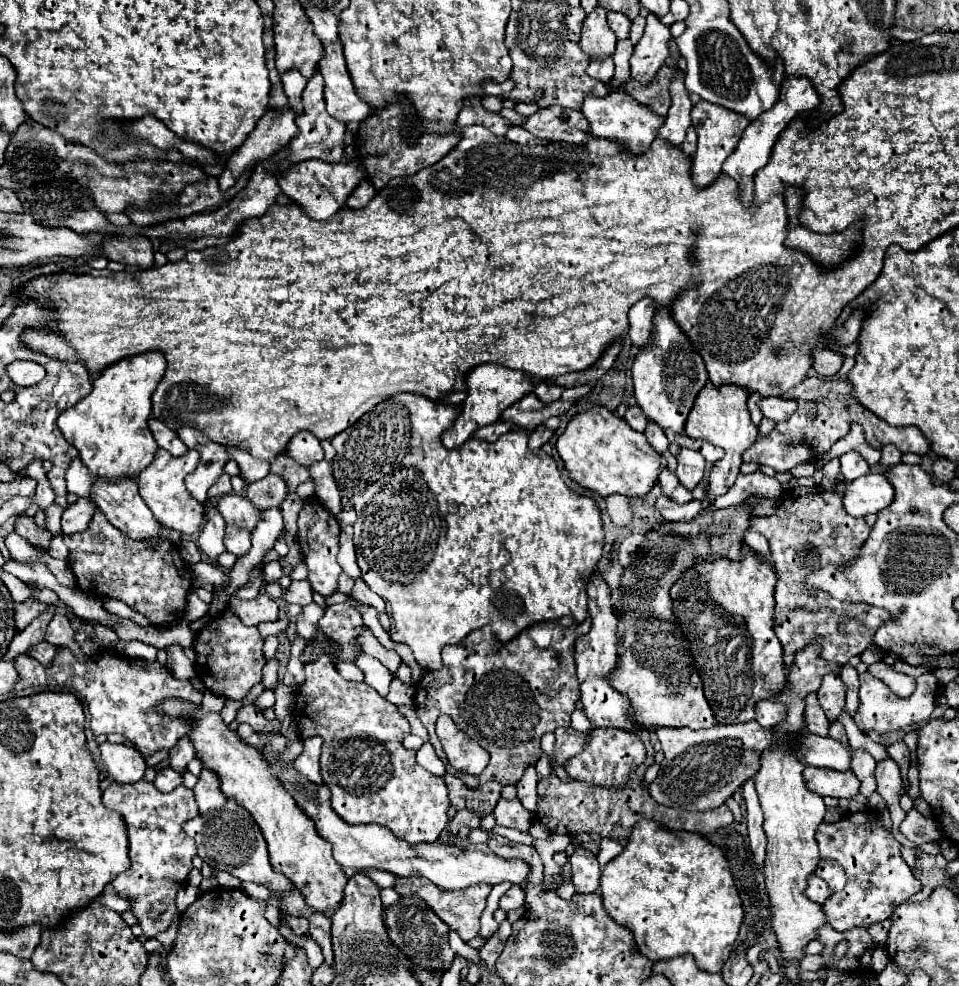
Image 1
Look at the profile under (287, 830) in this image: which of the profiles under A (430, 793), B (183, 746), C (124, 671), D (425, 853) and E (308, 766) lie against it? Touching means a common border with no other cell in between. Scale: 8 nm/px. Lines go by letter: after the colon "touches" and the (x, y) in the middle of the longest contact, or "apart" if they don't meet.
A: apart
B: touches (191, 744)
C: touches (176, 718)
D: touches (300, 807)
E: apart

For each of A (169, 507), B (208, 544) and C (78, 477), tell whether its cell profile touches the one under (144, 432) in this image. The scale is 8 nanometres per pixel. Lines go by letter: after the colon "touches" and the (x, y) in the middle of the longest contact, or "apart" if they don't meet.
A: touches (147, 465)
B: apart
C: touches (85, 465)

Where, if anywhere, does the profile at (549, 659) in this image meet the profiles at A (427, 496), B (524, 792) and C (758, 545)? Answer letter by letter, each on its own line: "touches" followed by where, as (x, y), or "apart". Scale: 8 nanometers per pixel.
A: touches (465, 637)
B: touches (524, 771)
C: apart

